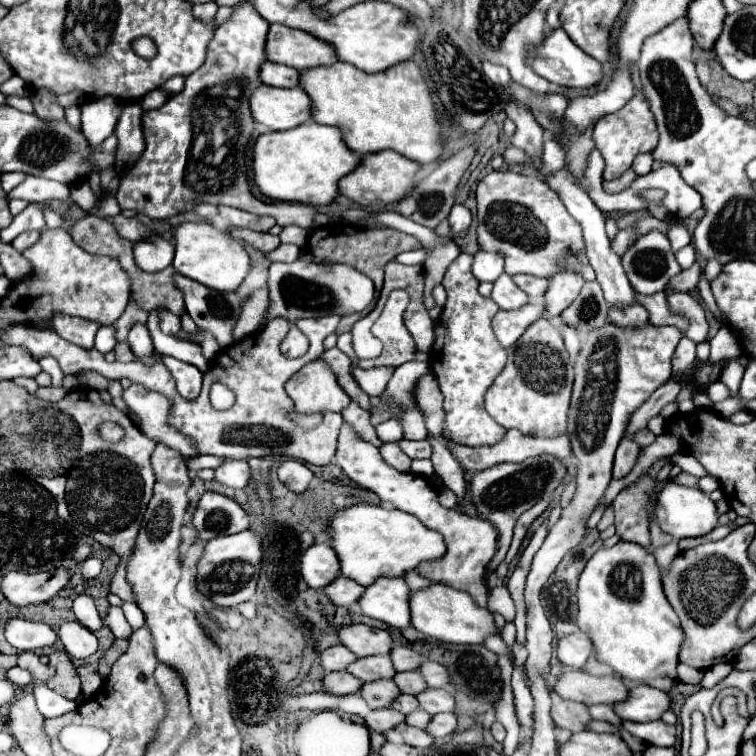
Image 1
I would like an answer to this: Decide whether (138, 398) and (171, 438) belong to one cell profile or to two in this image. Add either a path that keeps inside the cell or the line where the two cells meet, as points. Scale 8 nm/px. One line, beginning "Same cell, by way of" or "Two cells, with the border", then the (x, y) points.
Same cell, by way of (170, 437)

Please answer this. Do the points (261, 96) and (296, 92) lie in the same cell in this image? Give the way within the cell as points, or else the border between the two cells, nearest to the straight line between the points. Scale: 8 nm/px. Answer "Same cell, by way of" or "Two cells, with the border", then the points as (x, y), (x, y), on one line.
Same cell, by way of (282, 102)

